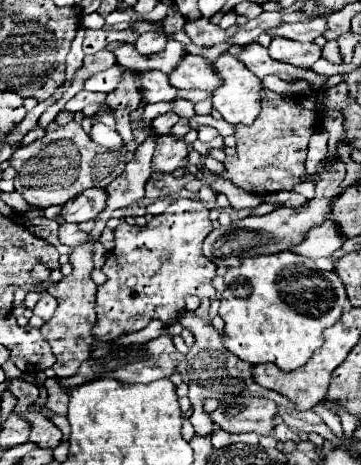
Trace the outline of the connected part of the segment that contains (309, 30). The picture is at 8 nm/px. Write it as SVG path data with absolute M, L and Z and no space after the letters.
M313 18L313 20L305 20L305 22L297 22L297 24L285 24L279 26L277 30L271 30L271 36L285 36L285 38L293 38L293 40L315 40L323 34L325 30L325 18Z

